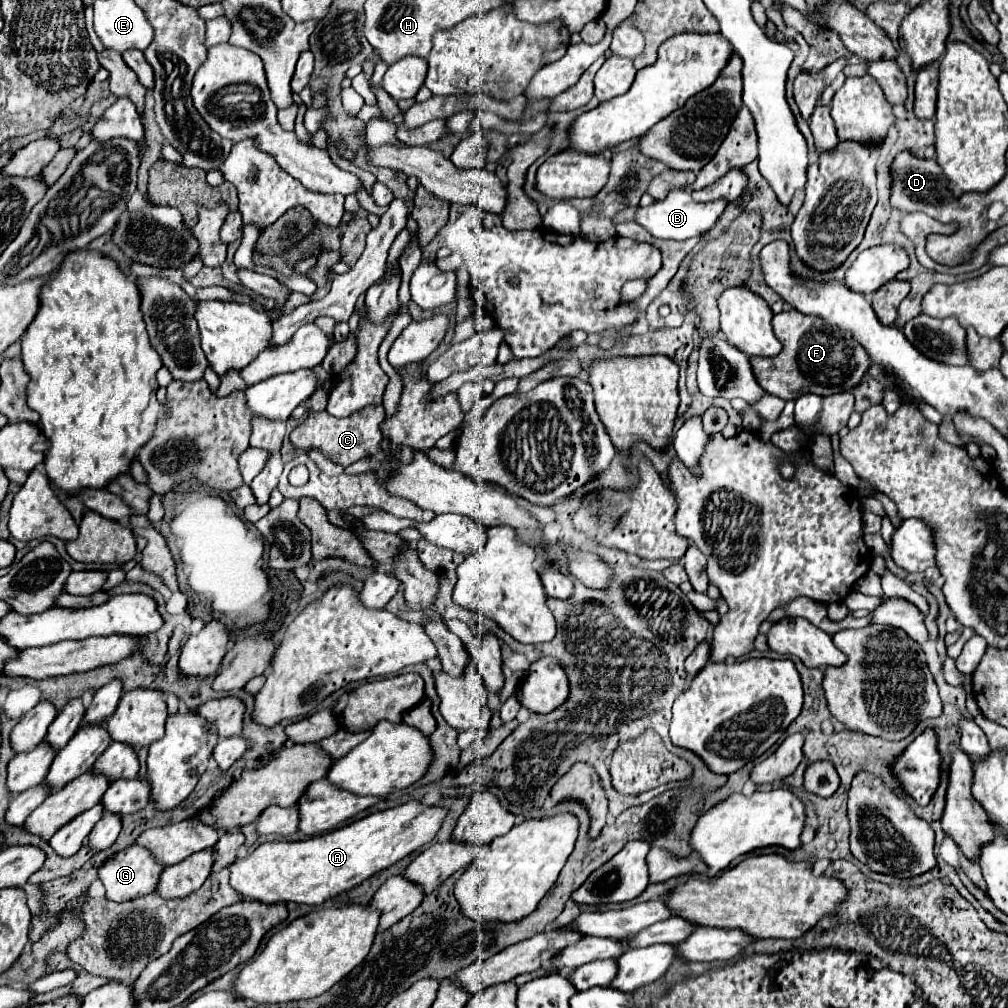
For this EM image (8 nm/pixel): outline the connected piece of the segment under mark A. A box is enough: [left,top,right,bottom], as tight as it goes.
[229,801,445,905]

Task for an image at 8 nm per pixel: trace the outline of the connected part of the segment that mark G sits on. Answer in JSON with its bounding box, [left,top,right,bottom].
[99,845,163,903]

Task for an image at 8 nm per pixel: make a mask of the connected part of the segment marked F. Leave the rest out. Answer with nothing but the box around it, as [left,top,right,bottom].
[751,309,873,401]

